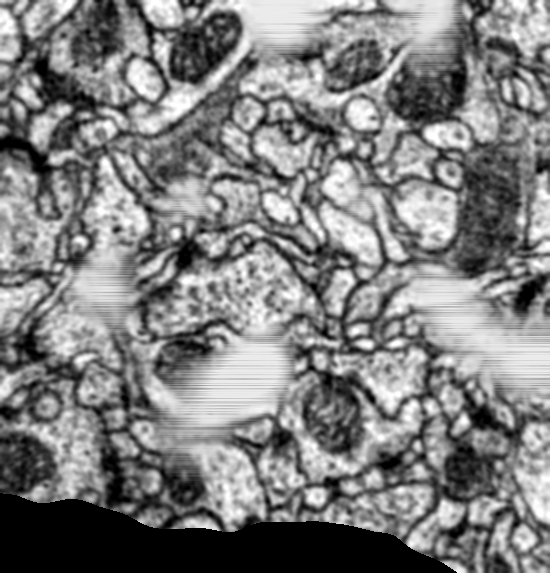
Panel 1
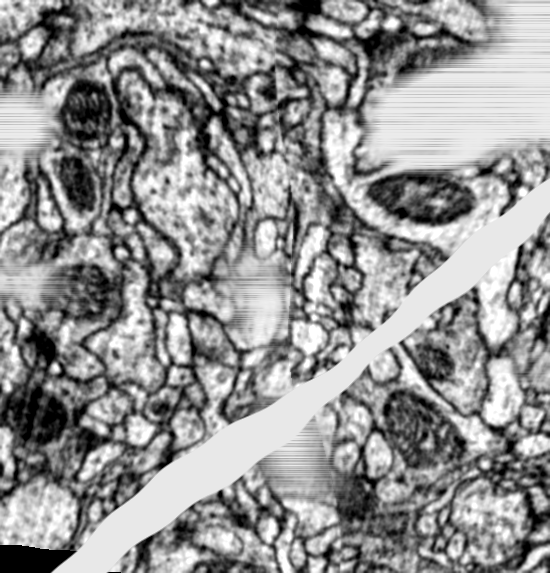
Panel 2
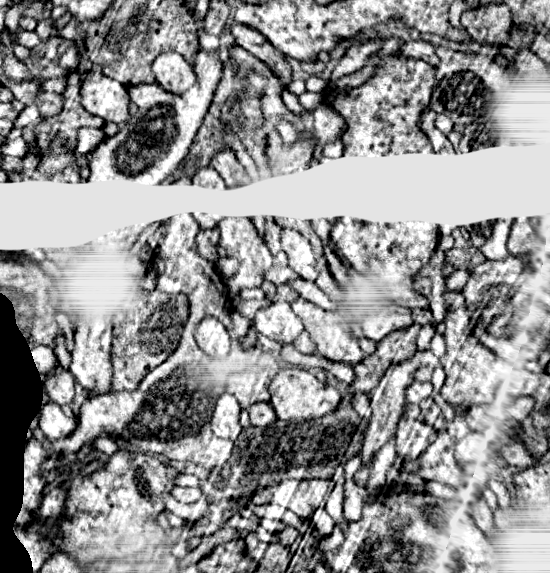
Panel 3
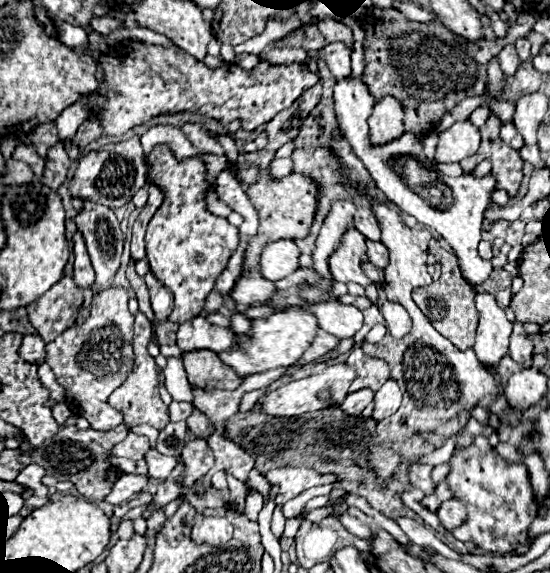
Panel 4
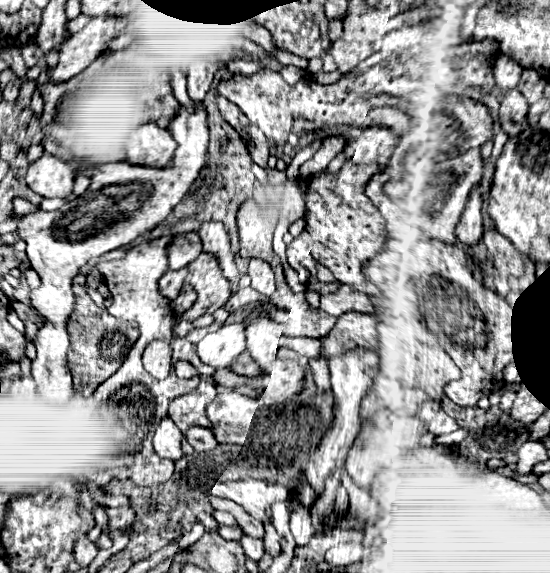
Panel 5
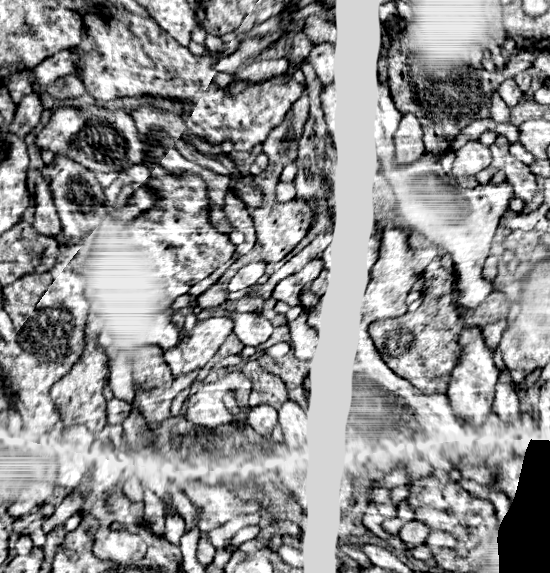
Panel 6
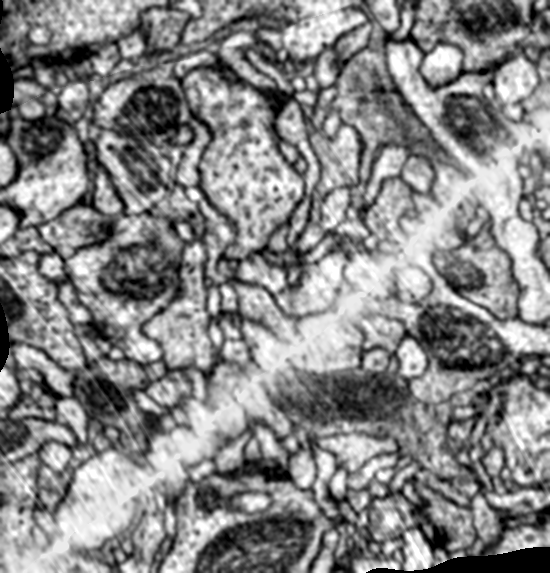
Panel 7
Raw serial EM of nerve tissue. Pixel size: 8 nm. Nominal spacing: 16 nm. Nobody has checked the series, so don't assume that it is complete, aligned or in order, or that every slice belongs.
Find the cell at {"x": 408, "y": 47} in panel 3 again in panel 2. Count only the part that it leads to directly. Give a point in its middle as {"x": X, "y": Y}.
{"x": 126, "y": 58}

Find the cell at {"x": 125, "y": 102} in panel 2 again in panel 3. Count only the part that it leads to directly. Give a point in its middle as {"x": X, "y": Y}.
{"x": 391, "y": 230}

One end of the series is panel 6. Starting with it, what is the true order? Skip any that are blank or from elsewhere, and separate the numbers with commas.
6, 4, 2, 5, 7, 1, 3

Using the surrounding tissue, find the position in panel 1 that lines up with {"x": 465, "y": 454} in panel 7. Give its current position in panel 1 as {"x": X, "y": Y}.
{"x": 546, "y": 89}

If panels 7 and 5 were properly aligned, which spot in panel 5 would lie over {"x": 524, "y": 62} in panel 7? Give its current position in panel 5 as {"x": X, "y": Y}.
{"x": 41, "y": 160}

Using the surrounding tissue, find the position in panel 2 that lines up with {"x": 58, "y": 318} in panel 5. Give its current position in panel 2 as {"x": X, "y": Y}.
{"x": 493, "y": 345}

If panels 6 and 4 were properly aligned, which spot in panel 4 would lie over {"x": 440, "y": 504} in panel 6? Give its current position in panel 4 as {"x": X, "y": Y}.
{"x": 478, "y": 479}

